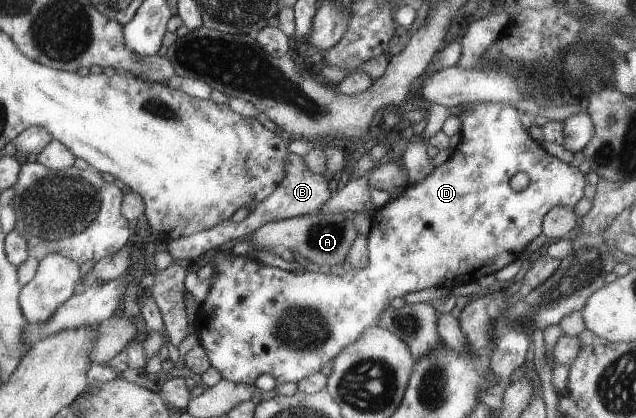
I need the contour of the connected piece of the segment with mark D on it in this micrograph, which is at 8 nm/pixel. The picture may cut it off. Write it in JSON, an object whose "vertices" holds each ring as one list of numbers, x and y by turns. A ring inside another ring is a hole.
{"vertices":[[468,103,464,105,467,108,458,114,461,122,461,129,459,130,460,140,455,148,452,149,450,156,442,164,434,167,425,177,422,177,420,182,404,186,400,195,389,199,386,204,373,210,367,224,367,231,365,232,369,254,366,268,358,270,342,267,341,269,332,270,327,273,304,272,303,274,294,274,281,270,278,267,272,267,260,262,256,263,249,255,232,255,228,250,216,250,215,257,213,258,211,284,206,297,199,305,193,325,198,337,198,343,206,353,209,363,218,370,222,379,233,383,252,385,257,376,260,376,262,373,268,373,276,380,276,384,285,382,297,383,301,378,320,371,325,362,335,357,347,344,354,342,367,326,376,325,375,318,388,305,388,300,402,297,406,293,419,291,428,287,458,286,466,282,477,281,484,274,495,273,503,266,514,262,524,252,529,242,541,233,541,222,548,210,556,205,573,206,583,195,582,188,584,188,585,180,582,172,578,167,571,166,570,163,566,163,548,154,540,143,534,141,528,135,527,129,520,123,518,119,520,112,514,107,506,103],[522,171,527,174,529,182,524,190,517,192,510,188,508,180,516,172]]}

